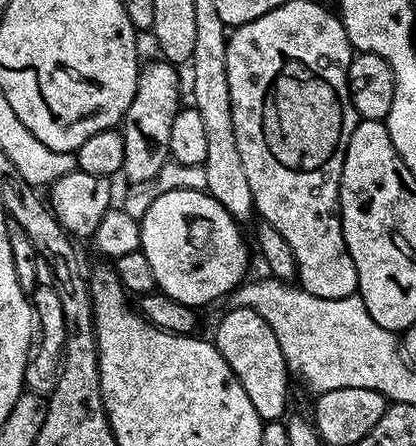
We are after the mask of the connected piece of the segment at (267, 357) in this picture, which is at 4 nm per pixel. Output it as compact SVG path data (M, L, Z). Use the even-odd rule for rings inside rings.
M232 306L224 314L224 319L216 326L214 345L217 352L230 364L230 372L242 384L250 404L254 404L254 412L260 419L275 422L285 417L288 406L288 378L290 371L286 364L286 356L282 356L282 348L278 348L278 336L274 336L274 328L245 306Z

